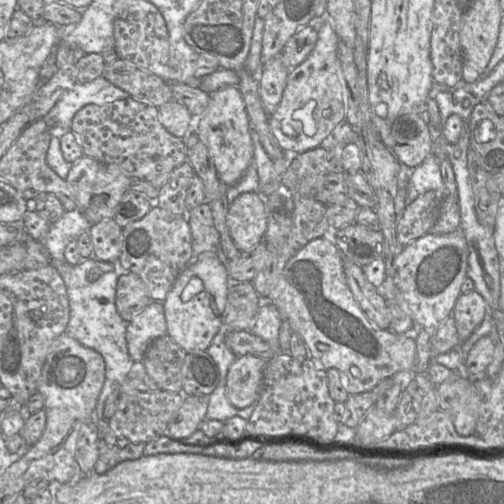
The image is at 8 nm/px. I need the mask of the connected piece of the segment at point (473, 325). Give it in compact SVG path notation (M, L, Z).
M474 289L460 294L452 311L461 342L466 341L482 323L487 313L487 304Z

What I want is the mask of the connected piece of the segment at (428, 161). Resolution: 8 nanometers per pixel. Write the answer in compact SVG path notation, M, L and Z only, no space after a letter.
M432 152L420 165L409 170L406 205L427 191L444 194L444 184L436 153Z

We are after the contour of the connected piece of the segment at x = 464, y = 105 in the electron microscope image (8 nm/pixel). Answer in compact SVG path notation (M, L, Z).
M452 86L454 89L444 89L433 98L438 106L441 123L447 120L451 114L457 114L464 122L467 122L473 108L482 101L463 88Z

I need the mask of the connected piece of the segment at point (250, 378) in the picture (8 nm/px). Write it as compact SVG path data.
M239 355L230 365L226 378L226 396L236 408L245 408L259 398L266 360Z

